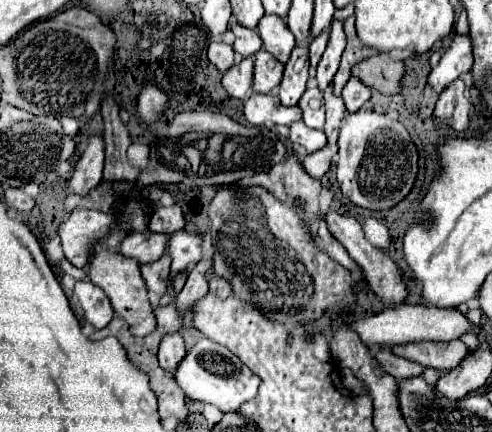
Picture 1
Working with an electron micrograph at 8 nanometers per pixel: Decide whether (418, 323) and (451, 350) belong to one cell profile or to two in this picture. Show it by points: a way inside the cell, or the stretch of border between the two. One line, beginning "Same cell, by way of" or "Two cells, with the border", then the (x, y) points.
Two cells, with the border (387, 347), (403, 346), (403, 344), (413, 342), (446, 342), (460, 340)

